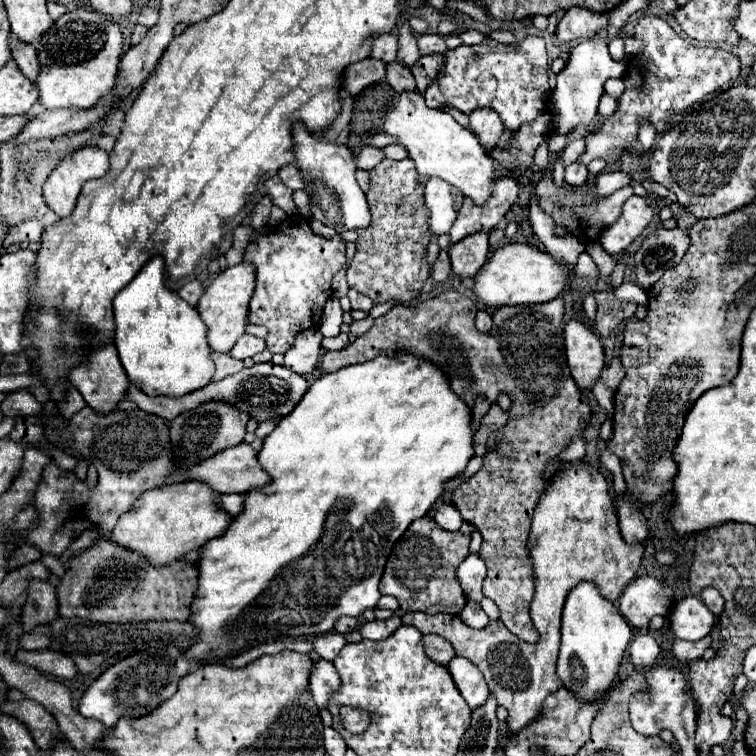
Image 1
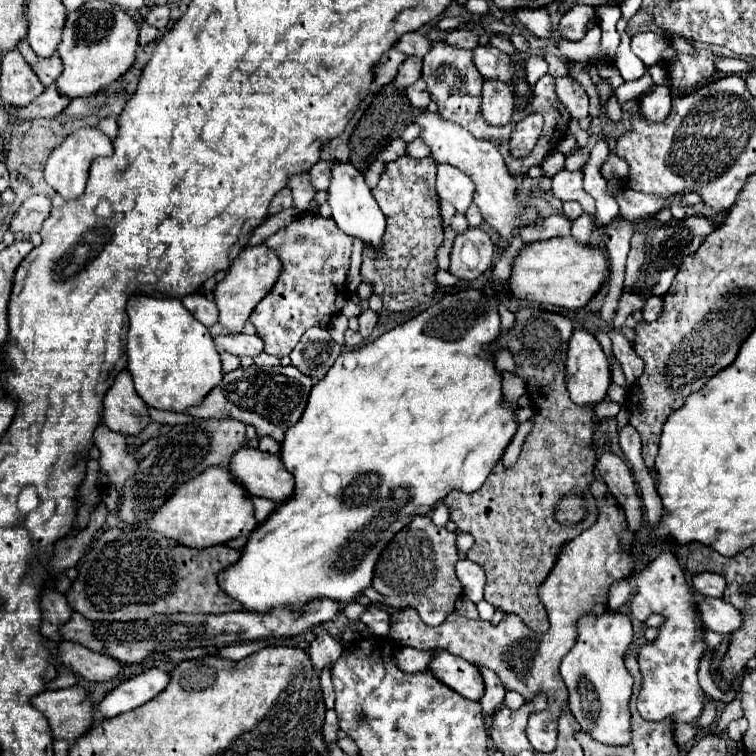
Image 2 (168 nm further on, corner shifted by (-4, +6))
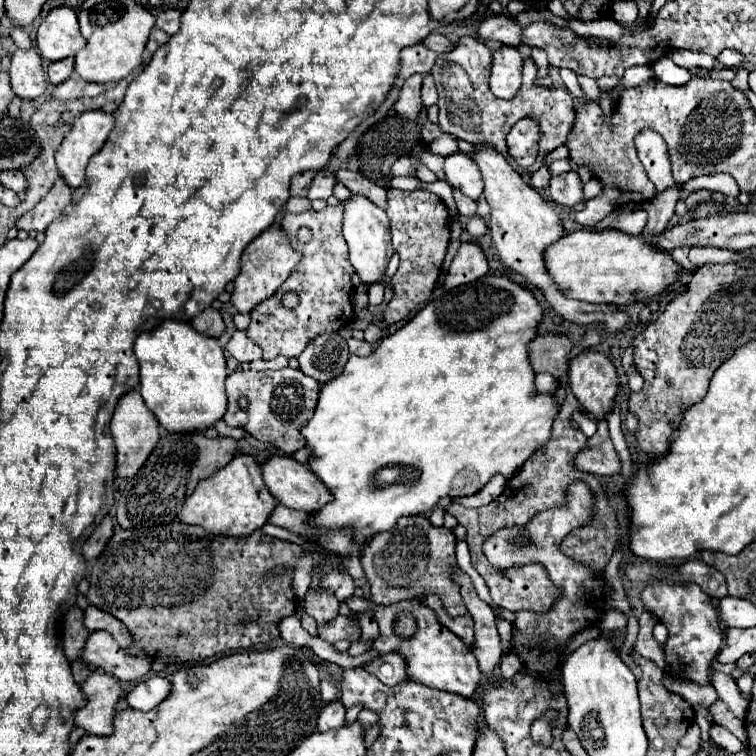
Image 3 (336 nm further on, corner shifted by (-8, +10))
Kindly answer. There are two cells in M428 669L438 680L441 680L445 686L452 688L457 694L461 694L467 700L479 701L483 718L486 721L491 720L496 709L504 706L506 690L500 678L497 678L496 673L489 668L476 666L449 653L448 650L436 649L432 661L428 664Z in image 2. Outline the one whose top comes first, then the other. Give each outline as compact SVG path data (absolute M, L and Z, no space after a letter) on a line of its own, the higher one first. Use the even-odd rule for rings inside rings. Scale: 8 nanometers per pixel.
M436 649L428 669L445 686L467 700L480 701L484 695L485 684L480 667L456 657L448 650Z
M480 667L480 670L481 677L484 679L485 691L479 703L483 718L486 719L486 721L490 721L496 709L504 706L506 690L500 678L497 678L495 672L485 667Z

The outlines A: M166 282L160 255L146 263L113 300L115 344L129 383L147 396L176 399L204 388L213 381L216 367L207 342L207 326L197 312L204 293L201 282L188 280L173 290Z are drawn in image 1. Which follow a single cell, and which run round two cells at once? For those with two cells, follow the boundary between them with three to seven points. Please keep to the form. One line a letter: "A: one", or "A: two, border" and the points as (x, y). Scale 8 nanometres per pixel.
A: two, border (176, 289), (176, 293), (196, 309)

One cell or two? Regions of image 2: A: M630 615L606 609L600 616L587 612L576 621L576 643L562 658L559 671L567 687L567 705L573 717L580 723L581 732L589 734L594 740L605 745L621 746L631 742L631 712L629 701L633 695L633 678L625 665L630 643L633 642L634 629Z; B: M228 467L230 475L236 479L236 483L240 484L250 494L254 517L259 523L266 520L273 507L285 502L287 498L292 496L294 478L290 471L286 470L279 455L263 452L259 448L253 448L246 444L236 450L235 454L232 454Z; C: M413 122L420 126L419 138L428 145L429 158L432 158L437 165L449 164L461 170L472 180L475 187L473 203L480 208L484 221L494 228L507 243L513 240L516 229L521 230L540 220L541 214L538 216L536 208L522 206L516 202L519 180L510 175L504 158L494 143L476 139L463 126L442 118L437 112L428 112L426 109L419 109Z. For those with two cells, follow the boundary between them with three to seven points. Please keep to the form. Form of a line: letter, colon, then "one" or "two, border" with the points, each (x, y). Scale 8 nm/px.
A: one
B: two, border (251, 497), (253, 495), (267, 497), (278, 503)
C: one

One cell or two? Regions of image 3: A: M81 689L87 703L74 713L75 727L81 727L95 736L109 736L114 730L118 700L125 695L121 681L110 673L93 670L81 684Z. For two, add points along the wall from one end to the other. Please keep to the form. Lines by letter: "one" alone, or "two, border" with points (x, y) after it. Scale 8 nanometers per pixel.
A: one

